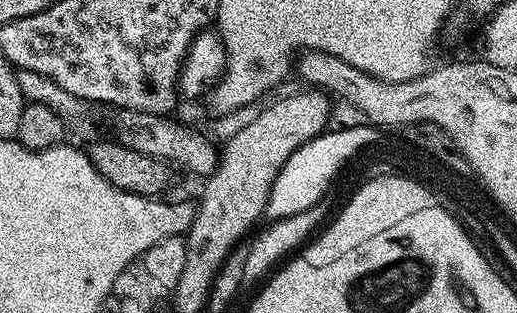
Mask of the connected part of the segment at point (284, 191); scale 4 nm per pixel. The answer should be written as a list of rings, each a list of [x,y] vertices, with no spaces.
[[[365,126],[342,127],[339,131],[327,129],[300,149],[296,149],[296,153],[292,153],[292,157],[288,157],[284,169],[280,169],[280,177],[276,177],[276,185],[272,185],[265,218],[270,221],[287,219],[304,213],[310,207],[315,207],[317,203],[323,202],[327,198],[326,190],[329,189],[330,182],[337,177],[338,170],[357,151],[362,151],[369,143],[377,141],[379,132],[373,126]]]

